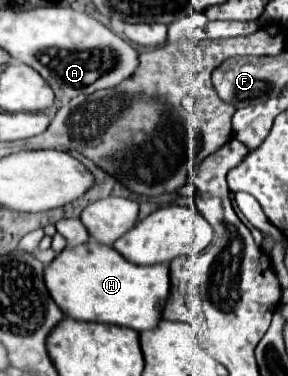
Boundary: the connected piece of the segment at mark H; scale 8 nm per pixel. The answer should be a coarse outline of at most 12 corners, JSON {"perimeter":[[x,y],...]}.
{"perimeter":[[112,246],[64,248],[44,280],[64,316],[158,324],[166,264],[136,266]]}

